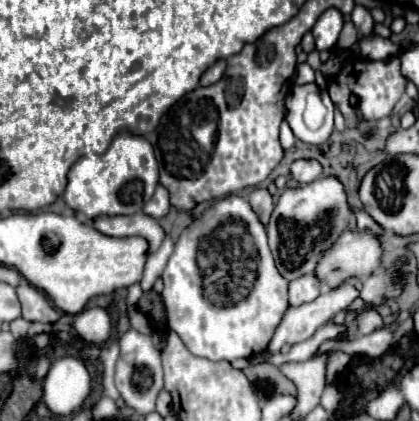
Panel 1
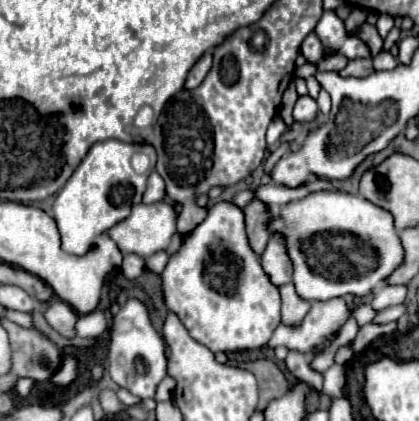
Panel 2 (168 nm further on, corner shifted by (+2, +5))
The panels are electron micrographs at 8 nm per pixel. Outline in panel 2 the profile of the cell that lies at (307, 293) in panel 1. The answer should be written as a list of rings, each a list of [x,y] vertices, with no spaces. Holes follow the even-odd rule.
[[[293,284],[281,286],[279,292],[281,292],[281,322],[287,326],[299,326],[311,304],[295,294]]]

